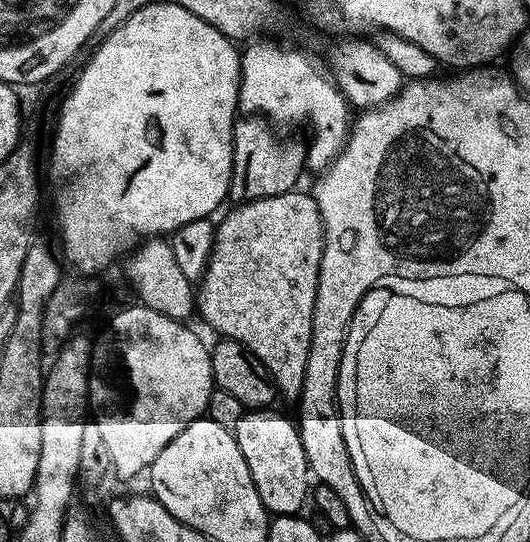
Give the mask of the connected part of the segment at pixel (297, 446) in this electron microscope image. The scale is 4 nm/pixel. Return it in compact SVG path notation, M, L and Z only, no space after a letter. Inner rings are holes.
M268 407L244 412L233 432L237 447L241 447L241 455L245 455L245 463L249 463L253 487L257 487L257 495L261 495L261 503L267 508L268 514L295 515L302 510L299 508L303 504L308 504L313 474L301 443L298 424L275 411Z

